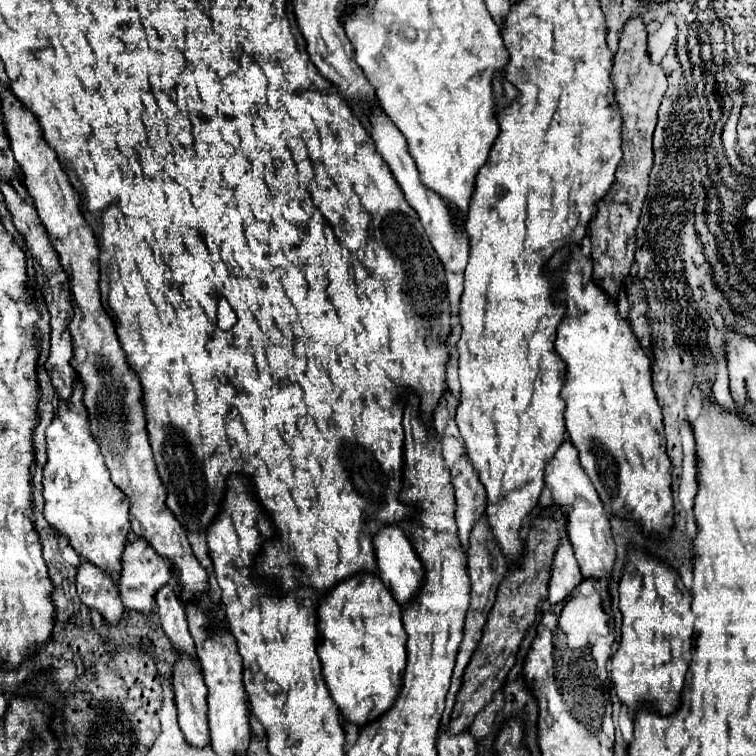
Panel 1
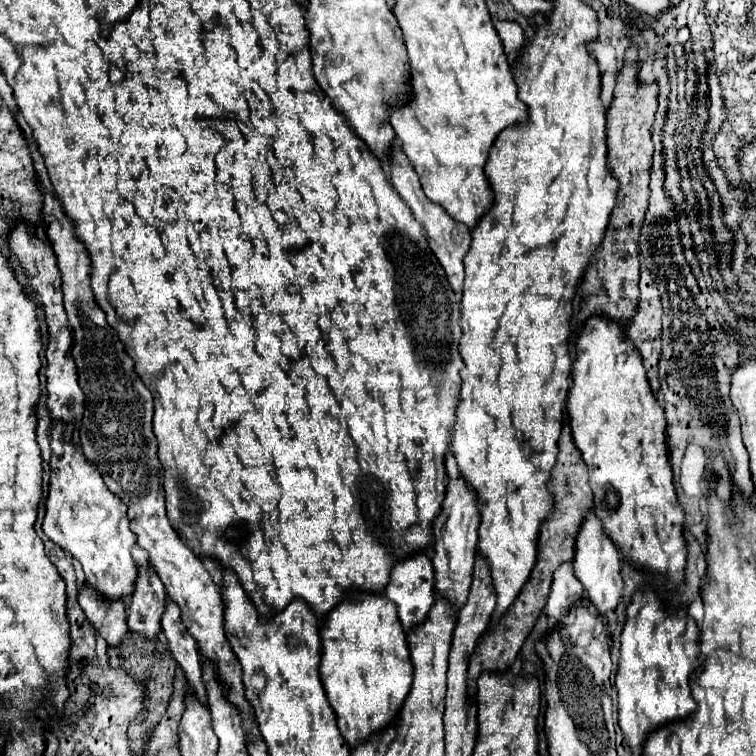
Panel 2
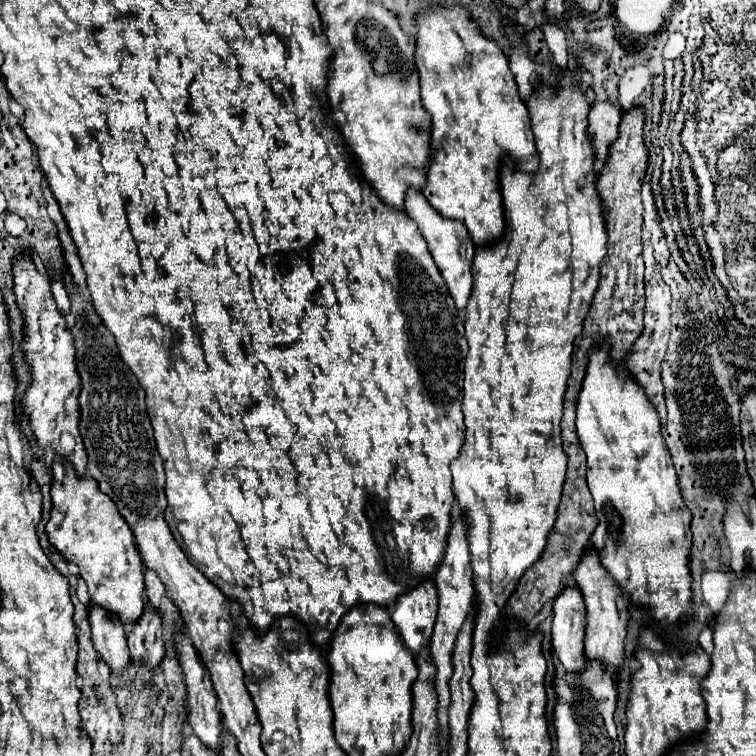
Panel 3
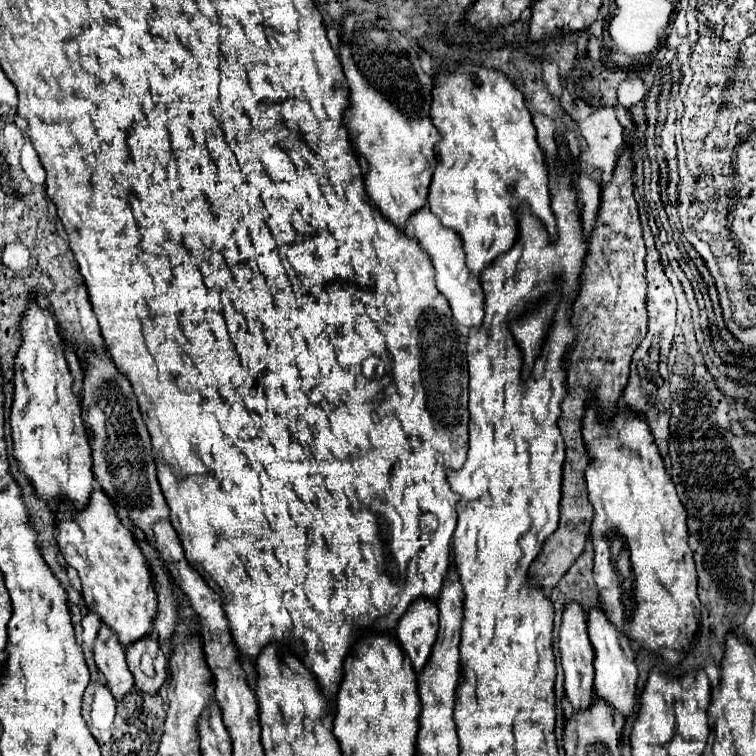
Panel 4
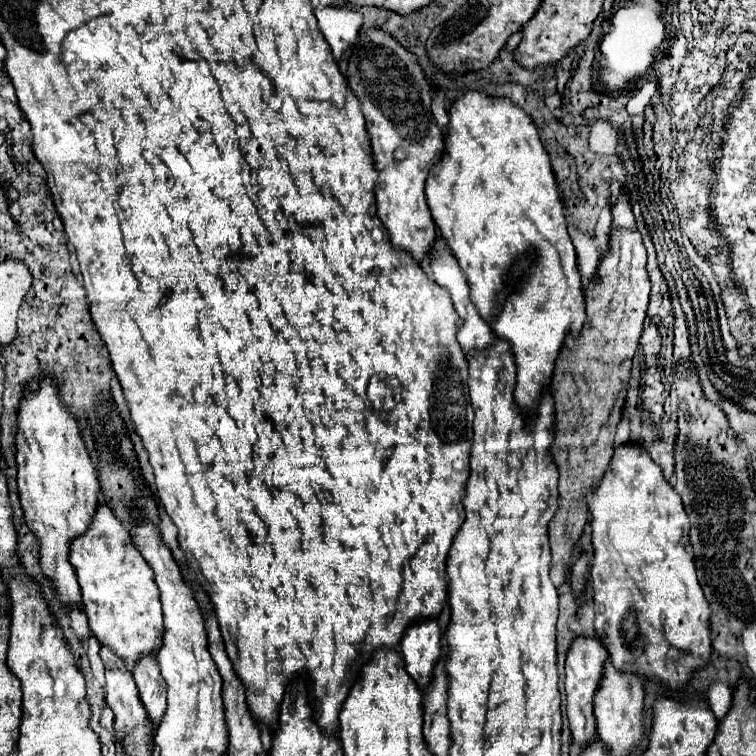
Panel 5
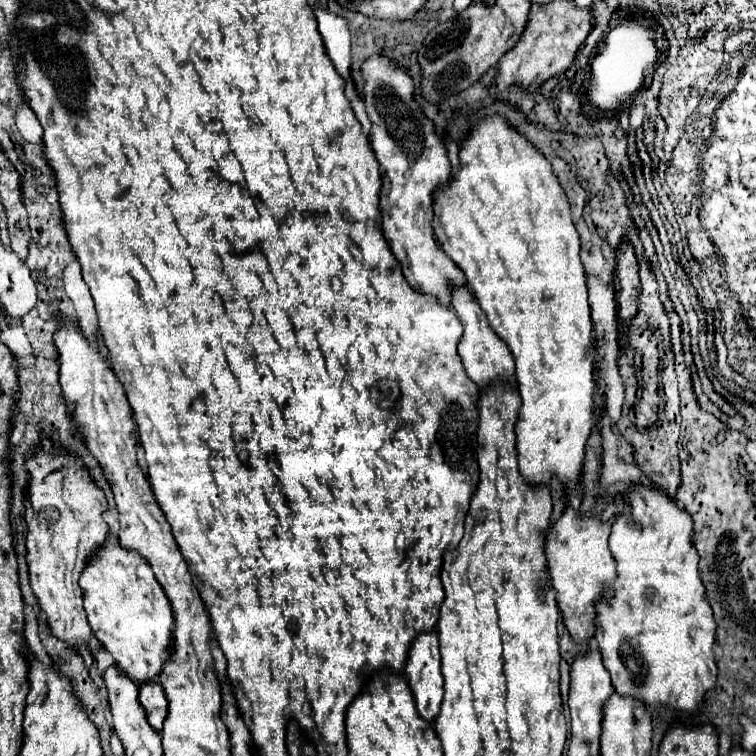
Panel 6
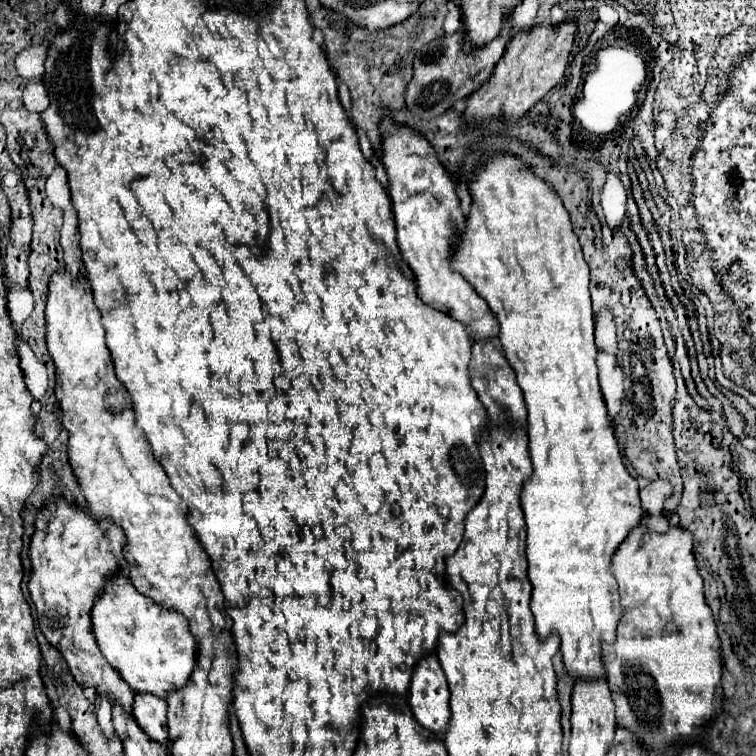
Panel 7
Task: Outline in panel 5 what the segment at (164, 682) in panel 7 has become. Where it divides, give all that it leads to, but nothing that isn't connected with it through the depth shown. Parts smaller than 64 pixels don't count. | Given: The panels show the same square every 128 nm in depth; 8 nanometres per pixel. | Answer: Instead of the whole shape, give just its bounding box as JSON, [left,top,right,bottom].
[68,500,166,726]

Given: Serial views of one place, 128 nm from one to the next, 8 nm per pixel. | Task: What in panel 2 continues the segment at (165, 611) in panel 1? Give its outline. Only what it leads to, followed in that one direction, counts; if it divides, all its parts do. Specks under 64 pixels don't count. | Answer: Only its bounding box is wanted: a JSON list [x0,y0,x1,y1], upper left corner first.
[162,598,206,704]

